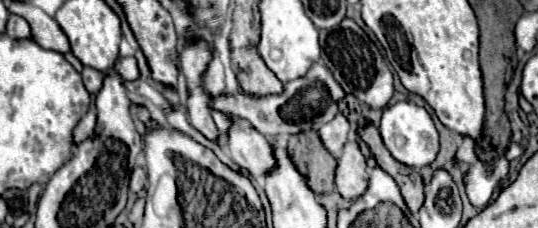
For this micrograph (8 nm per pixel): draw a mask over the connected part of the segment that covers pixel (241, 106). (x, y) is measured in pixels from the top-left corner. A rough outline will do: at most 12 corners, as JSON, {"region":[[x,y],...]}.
{"region":[[322,64],[280,94],[210,100],[264,136],[300,134],[338,114],[346,92]]}

